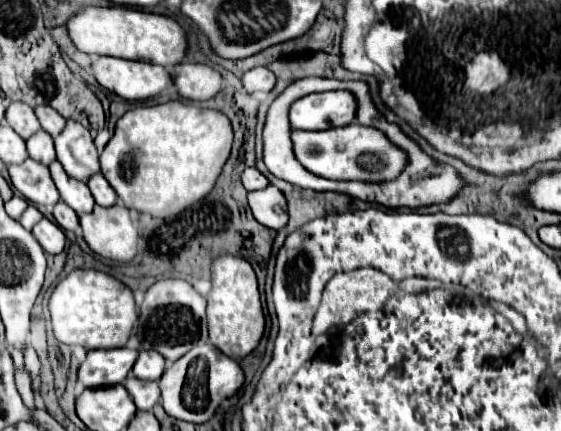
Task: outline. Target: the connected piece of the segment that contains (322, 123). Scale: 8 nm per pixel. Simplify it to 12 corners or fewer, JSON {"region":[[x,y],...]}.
{"region":[[349,91],[305,95],[289,107],[293,129],[349,125]]}

